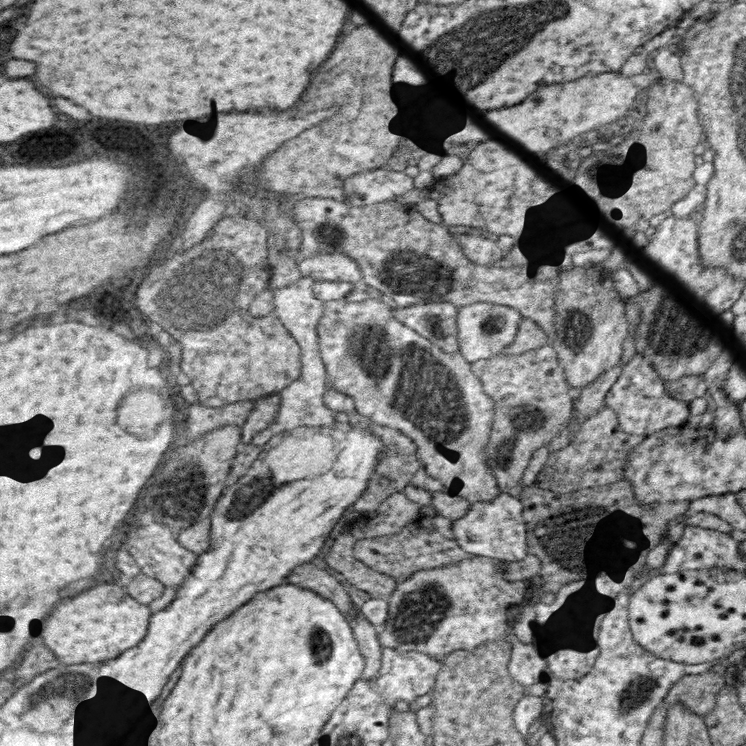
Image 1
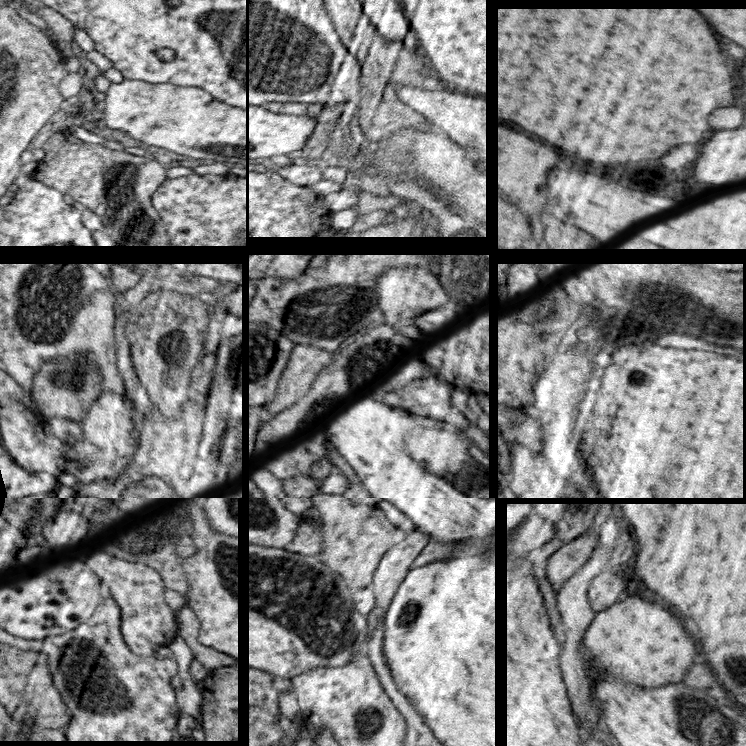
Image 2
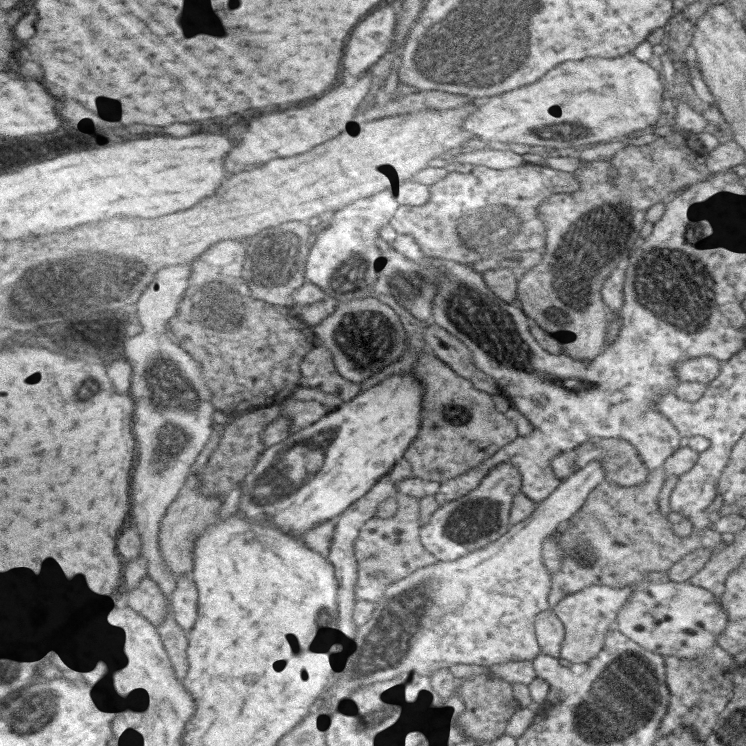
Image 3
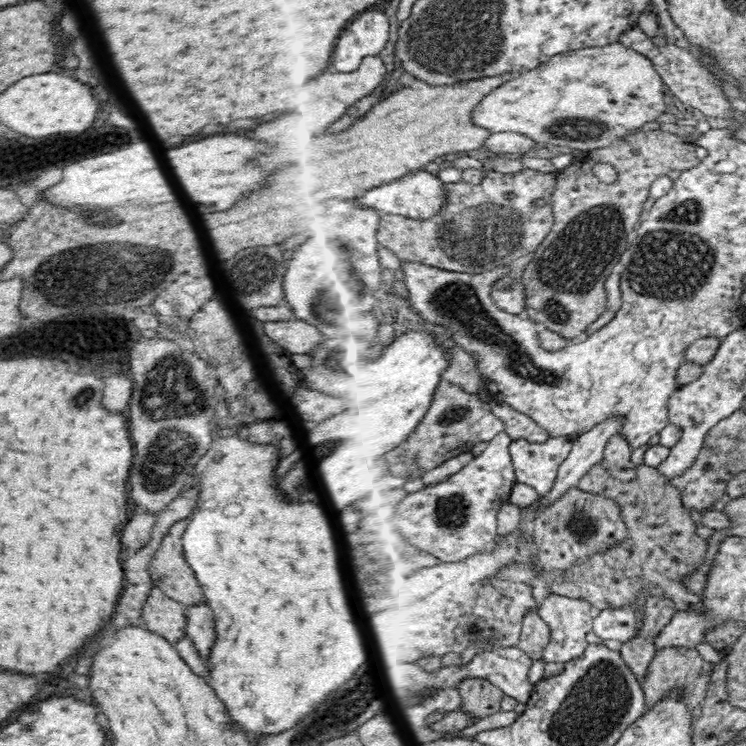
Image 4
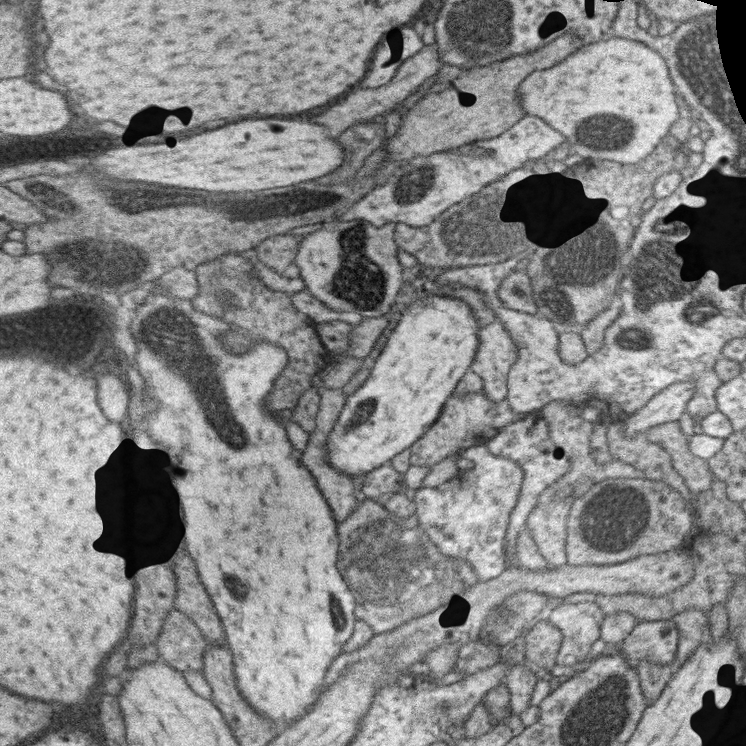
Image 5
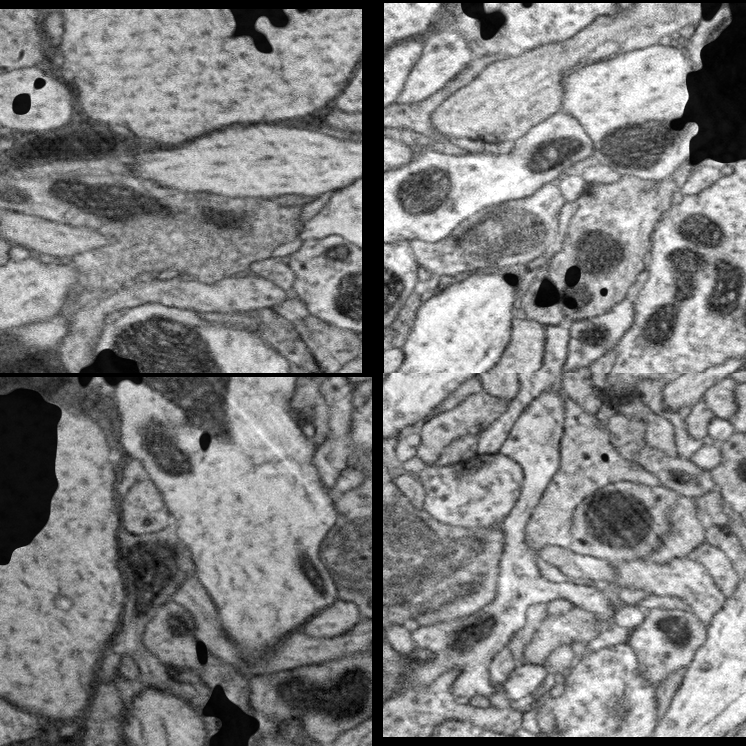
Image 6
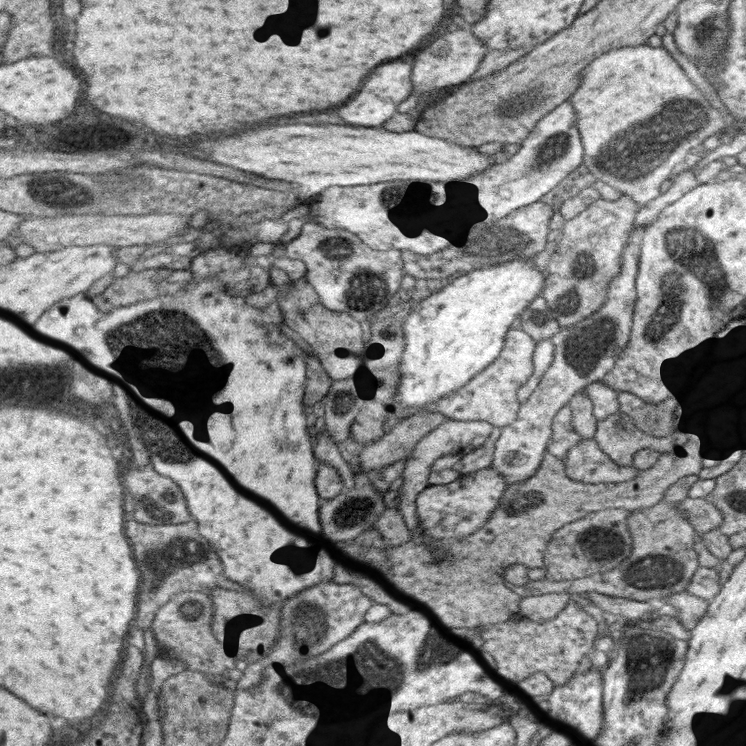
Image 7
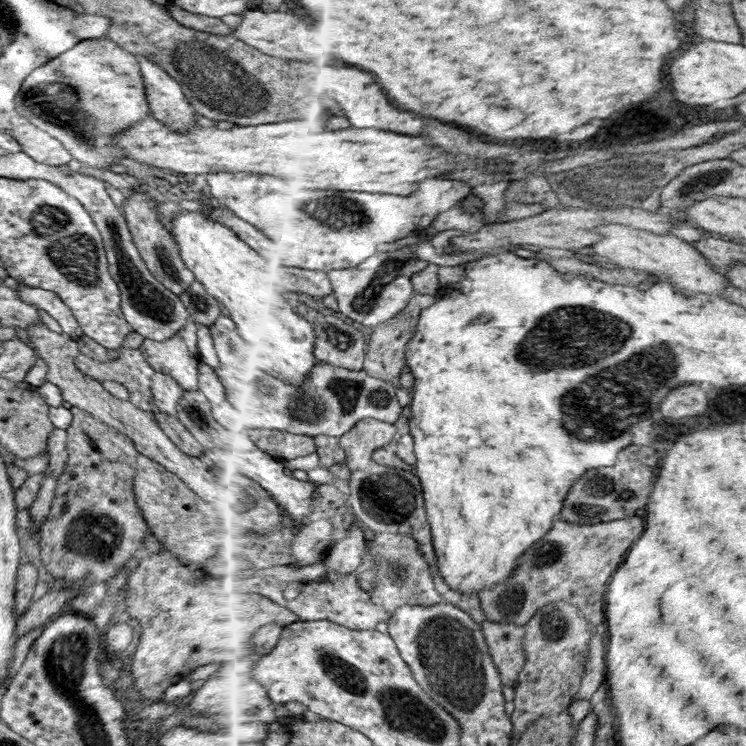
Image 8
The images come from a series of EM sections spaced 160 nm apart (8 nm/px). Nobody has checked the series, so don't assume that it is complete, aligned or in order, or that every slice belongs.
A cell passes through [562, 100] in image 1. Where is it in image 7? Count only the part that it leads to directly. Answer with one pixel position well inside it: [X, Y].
[639, 114]

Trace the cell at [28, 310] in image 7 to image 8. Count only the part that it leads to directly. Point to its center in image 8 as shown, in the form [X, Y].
[665, 257]

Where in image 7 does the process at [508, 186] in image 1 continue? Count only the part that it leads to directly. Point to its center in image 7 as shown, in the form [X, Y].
[525, 235]

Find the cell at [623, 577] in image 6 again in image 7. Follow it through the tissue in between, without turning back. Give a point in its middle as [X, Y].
[689, 609]

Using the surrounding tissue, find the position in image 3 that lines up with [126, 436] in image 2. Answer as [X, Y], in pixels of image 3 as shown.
[622, 399]

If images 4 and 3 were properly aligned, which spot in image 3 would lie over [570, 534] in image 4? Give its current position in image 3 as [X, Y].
[593, 536]

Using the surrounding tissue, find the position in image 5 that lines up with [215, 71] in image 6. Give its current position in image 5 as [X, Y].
[235, 68]

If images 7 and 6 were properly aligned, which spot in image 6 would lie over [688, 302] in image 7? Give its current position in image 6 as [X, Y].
[706, 286]

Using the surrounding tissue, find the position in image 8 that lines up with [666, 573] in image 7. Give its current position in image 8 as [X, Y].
[77, 528]

